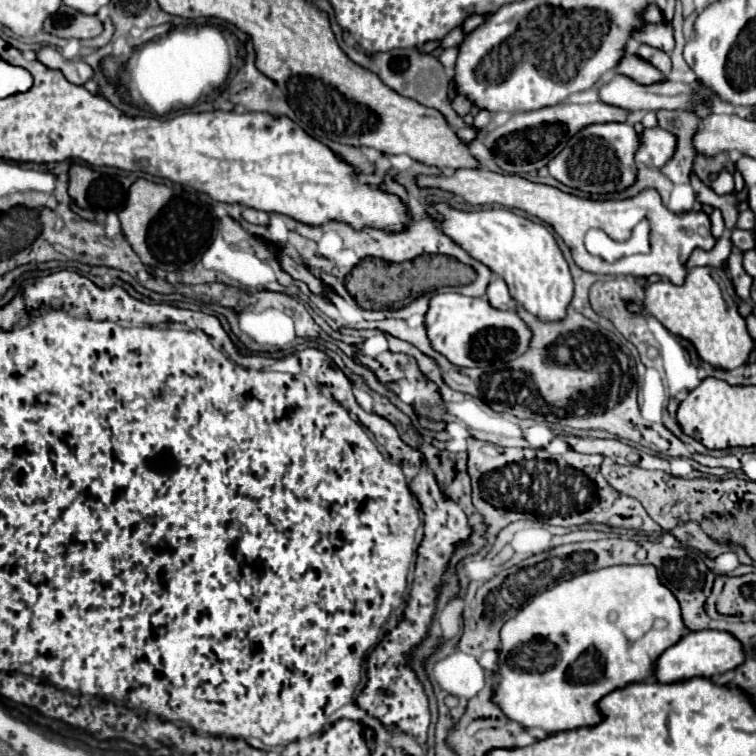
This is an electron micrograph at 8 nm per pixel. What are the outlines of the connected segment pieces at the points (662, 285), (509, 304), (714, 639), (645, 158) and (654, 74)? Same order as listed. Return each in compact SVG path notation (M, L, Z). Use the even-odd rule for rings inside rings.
M712 267L690 269L684 285L674 285L666 279L648 285L644 305L628 305L628 309L654 315L670 333L688 339L696 347L700 359L714 367L742 367L754 351L754 339L748 333L738 305L728 305L722 295L722 285L714 279Z
M496 277L496 279L488 285L486 297L488 297L490 305L496 307L496 309L516 311L516 301L512 299L512 295L510 295L510 291L508 291L508 285L506 285L500 277Z
M692 631L686 633L672 649L666 649L656 661L656 679L660 683L674 683L674 681L684 681L692 677L714 677L722 675L730 669L736 669L744 663L744 645L728 631Z
M660 127L644 129L638 135L638 149L634 155L636 163L644 163L646 167L662 167L672 155L676 147L676 137Z
M626 55L624 61L620 61L620 65L616 69L618 69L618 73L622 73L638 83L644 83L644 85L664 79L664 75L658 69L652 69L652 65L648 65L646 61L640 61L636 55Z

